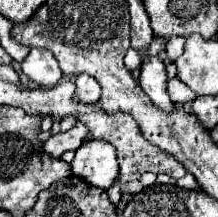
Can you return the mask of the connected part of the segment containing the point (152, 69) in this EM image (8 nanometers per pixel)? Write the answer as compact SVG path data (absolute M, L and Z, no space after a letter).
M151 57L141 65L141 87L147 97L165 113L173 113L175 105L167 95L167 71L159 57Z

